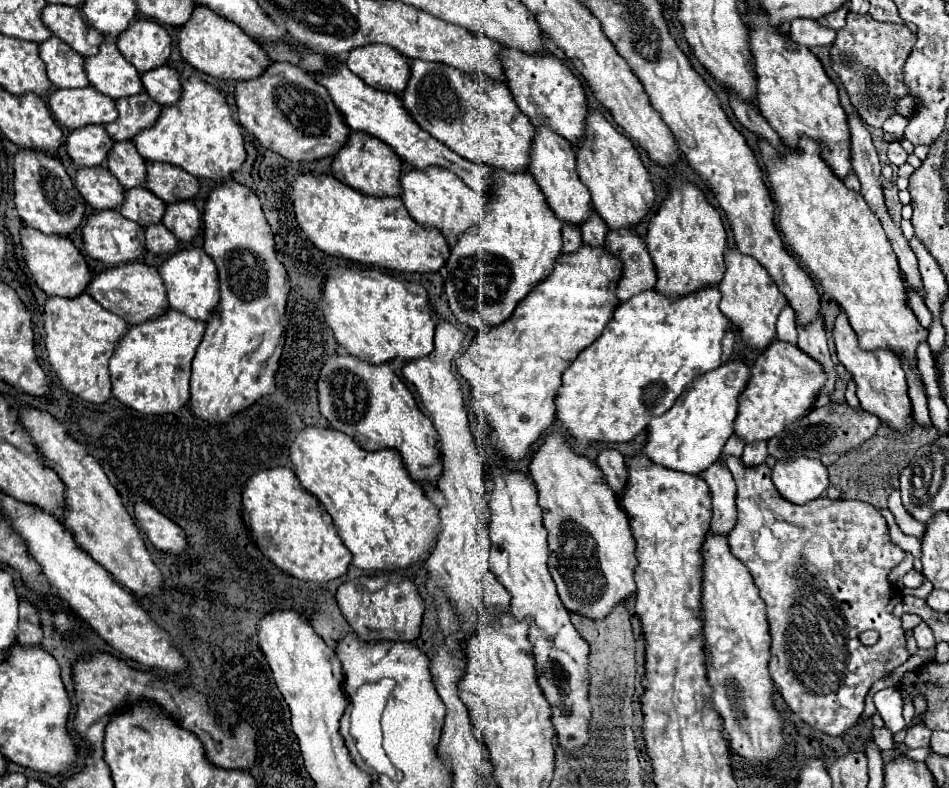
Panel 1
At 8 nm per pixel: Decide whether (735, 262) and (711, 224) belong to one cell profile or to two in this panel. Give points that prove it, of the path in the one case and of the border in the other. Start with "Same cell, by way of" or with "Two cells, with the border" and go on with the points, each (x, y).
Two cells, with the border (718, 285), (720, 285), (720, 282), (722, 282), (722, 280), (724, 279), (724, 274), (726, 273), (724, 256), (727, 252), (727, 249)

